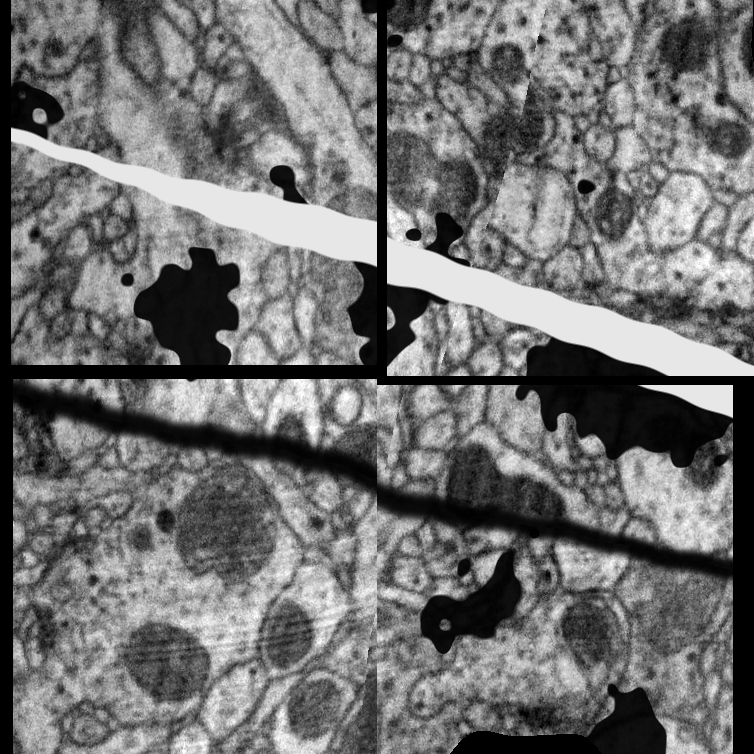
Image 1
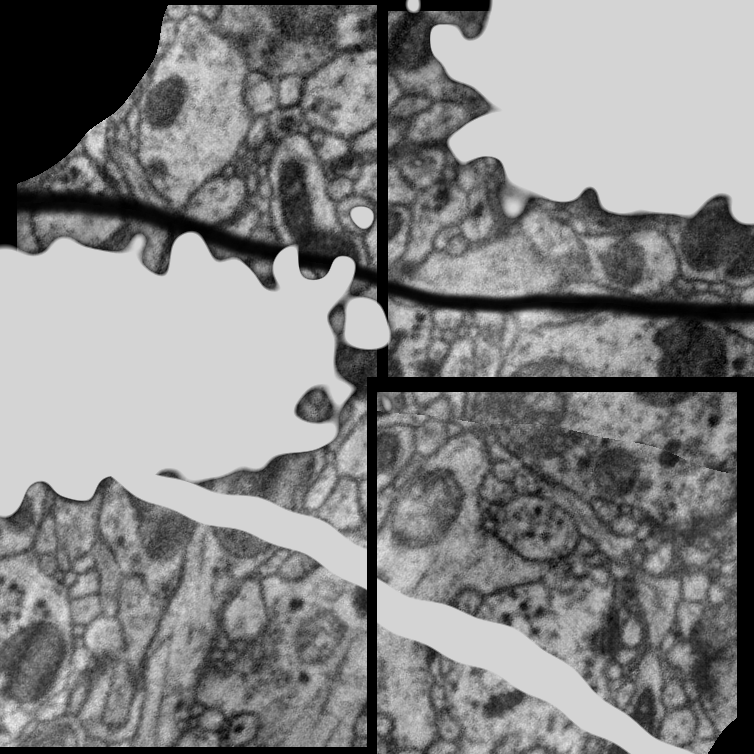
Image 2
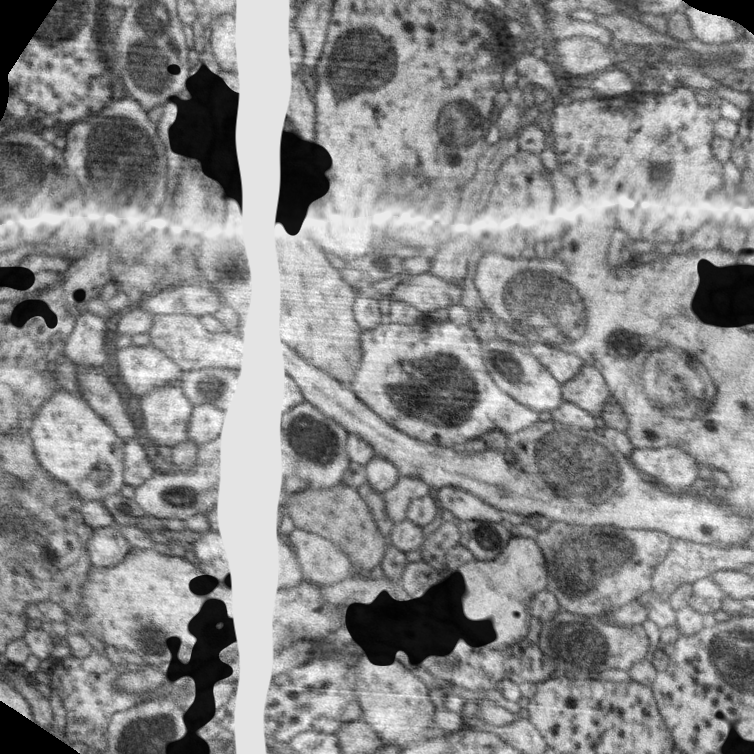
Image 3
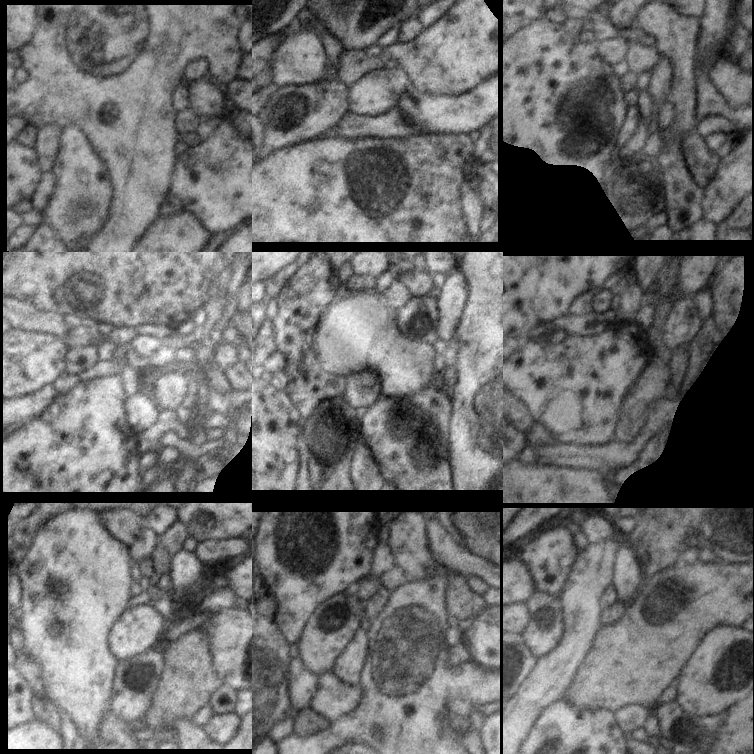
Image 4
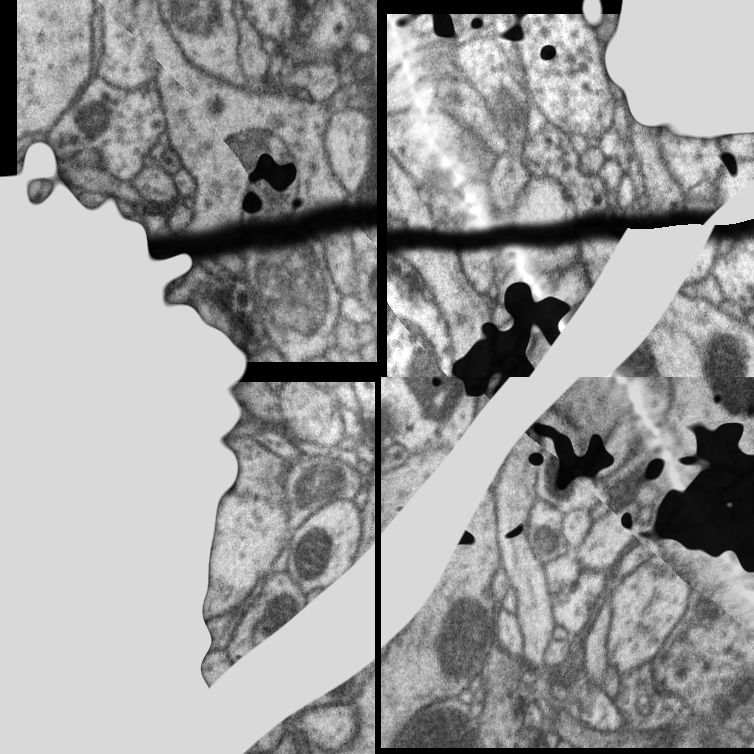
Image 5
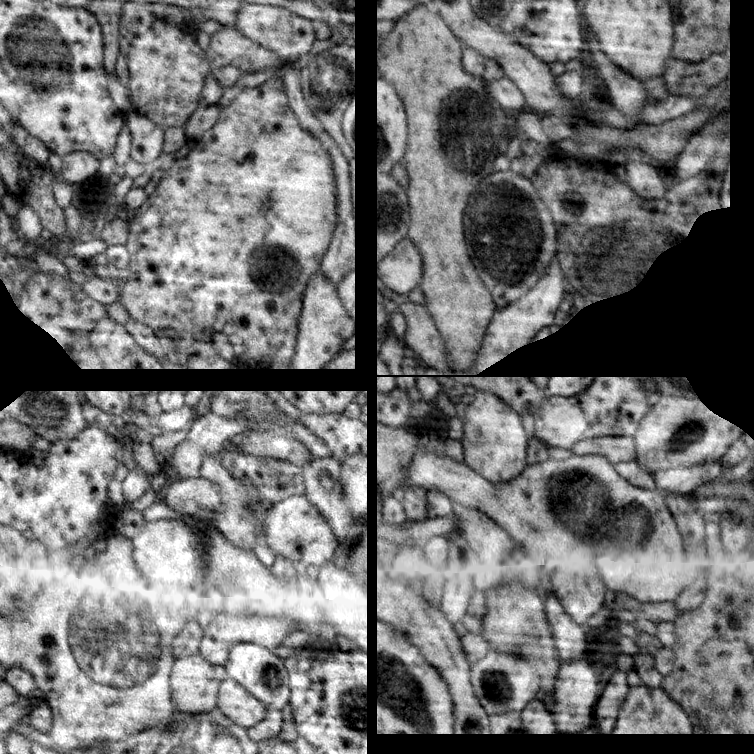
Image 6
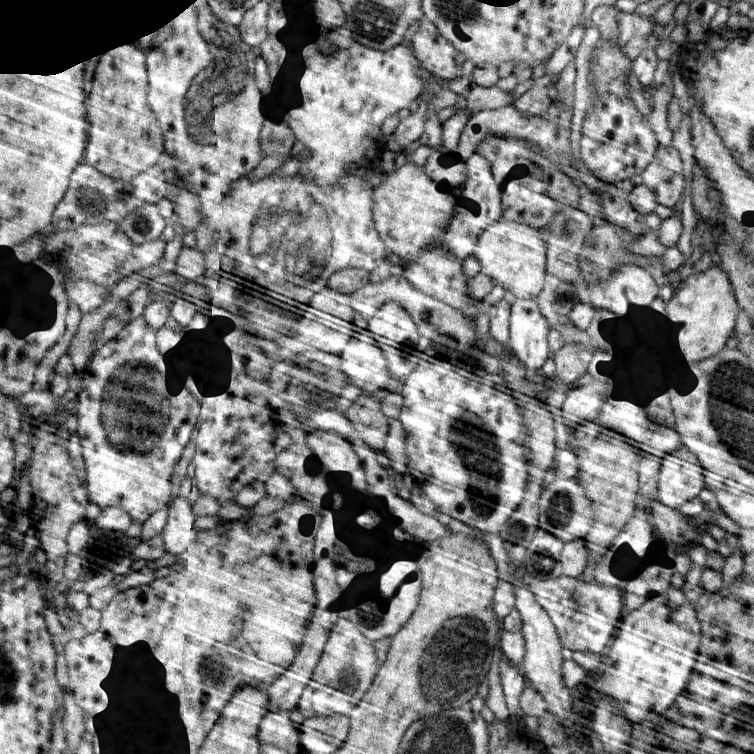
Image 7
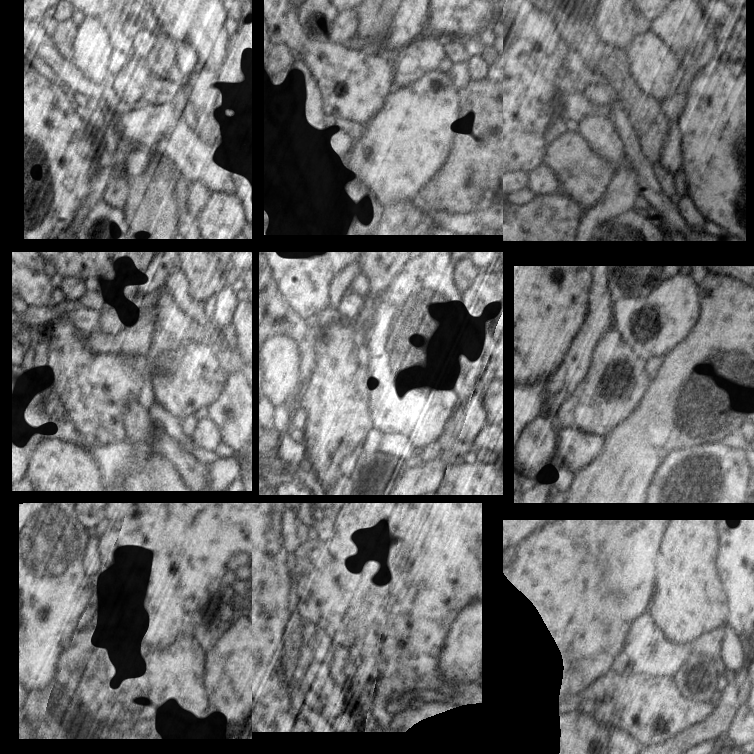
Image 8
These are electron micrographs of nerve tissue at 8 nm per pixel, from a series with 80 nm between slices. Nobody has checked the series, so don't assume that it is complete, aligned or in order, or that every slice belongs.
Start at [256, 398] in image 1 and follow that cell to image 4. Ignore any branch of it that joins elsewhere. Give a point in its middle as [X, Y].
[348, 666]

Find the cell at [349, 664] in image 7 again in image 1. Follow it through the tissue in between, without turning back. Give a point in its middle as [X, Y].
[233, 700]

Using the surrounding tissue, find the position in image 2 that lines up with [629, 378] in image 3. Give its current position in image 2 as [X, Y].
[329, 588]

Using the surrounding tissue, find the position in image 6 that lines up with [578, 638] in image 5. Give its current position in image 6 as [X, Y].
[578, 63]

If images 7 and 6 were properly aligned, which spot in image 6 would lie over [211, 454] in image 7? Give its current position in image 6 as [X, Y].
[153, 85]

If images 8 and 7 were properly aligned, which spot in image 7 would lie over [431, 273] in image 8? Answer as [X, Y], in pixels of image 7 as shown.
[137, 342]

